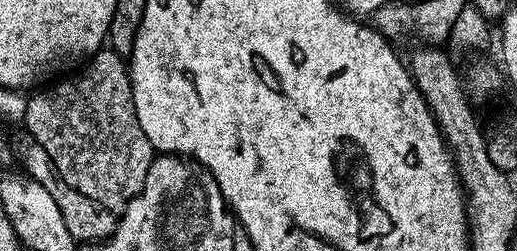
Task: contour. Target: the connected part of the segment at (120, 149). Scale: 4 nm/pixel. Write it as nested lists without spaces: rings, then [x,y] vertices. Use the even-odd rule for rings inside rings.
[[[100,48],[82,69],[72,73],[70,76],[64,77],[62,80],[56,81],[54,84],[48,85],[44,90],[47,90],[44,94],[30,95],[30,97],[27,98],[27,110],[22,116],[22,121],[24,123],[27,122],[27,130],[31,133],[28,135],[30,135],[34,142],[41,144],[41,148],[45,148],[45,152],[49,156],[49,160],[53,160],[57,172],[69,185],[73,188],[77,188],[77,192],[89,196],[89,200],[97,200],[97,204],[105,204],[105,208],[121,212],[141,192],[141,188],[145,184],[145,176],[149,176],[151,161],[157,157],[157,151],[149,144],[149,136],[145,136],[145,131],[141,128],[141,120],[137,120],[137,108],[133,108],[131,76],[124,55],[118,54],[116,50],[110,48]]]

